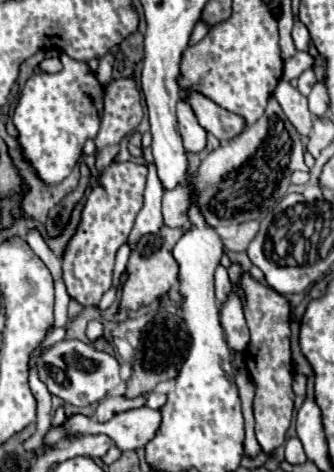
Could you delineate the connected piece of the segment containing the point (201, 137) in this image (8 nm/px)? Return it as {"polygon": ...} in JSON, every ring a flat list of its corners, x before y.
{"polygon":[[184,100,178,102,176,116,178,116,178,130,184,142,184,150,194,154,202,152,206,148,206,130,198,124,192,108]]}

